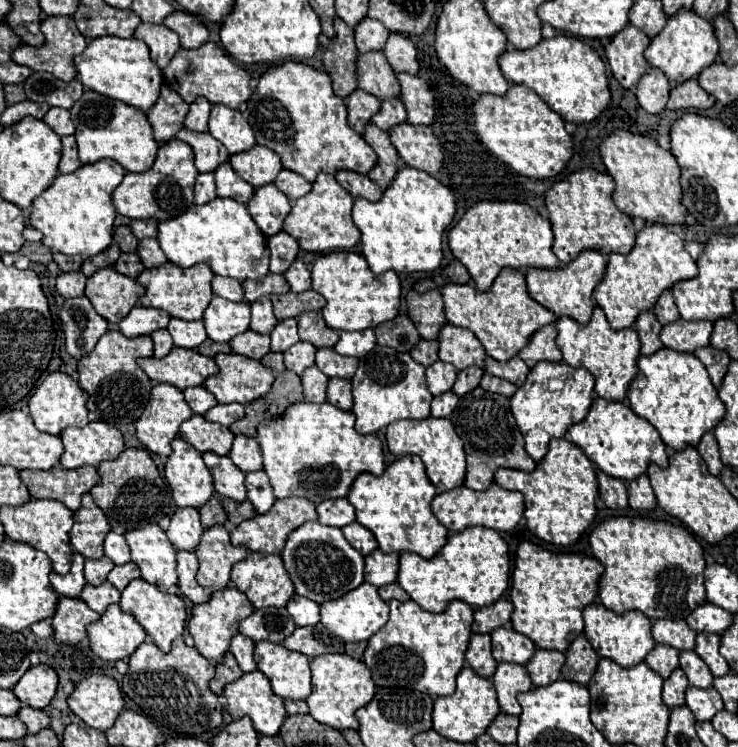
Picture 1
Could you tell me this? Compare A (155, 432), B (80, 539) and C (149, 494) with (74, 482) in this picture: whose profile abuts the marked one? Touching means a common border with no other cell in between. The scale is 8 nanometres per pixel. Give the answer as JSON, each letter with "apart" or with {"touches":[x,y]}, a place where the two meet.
{"A":"apart","B":{"touches":[80,501]},"C":{"touches":[99,479]}}

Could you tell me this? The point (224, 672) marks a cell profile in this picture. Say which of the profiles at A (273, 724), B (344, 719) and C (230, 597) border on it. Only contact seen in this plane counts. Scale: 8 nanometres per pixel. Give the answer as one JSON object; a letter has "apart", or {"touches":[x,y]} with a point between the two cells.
{"A":{"touches":[230,682]},"B":"apart","C":{"touches":[222,657]}}

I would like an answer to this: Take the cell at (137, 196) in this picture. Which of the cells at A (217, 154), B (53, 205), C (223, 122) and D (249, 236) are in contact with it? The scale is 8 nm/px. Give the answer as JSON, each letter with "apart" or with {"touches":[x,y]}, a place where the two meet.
{"A":{"touches":[191,150]},"B":{"touches":[113,191]},"C":"apart","D":{"touches":[177,216]}}

